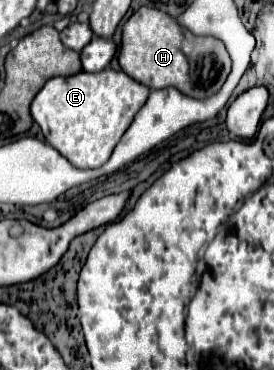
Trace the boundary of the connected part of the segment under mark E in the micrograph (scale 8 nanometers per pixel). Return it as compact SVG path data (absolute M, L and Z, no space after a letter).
M104 69L98 73L76 73L52 77L30 105L32 119L40 125L44 139L58 149L74 167L94 169L108 161L112 149L130 127L136 111L144 105L150 89L124 71Z

